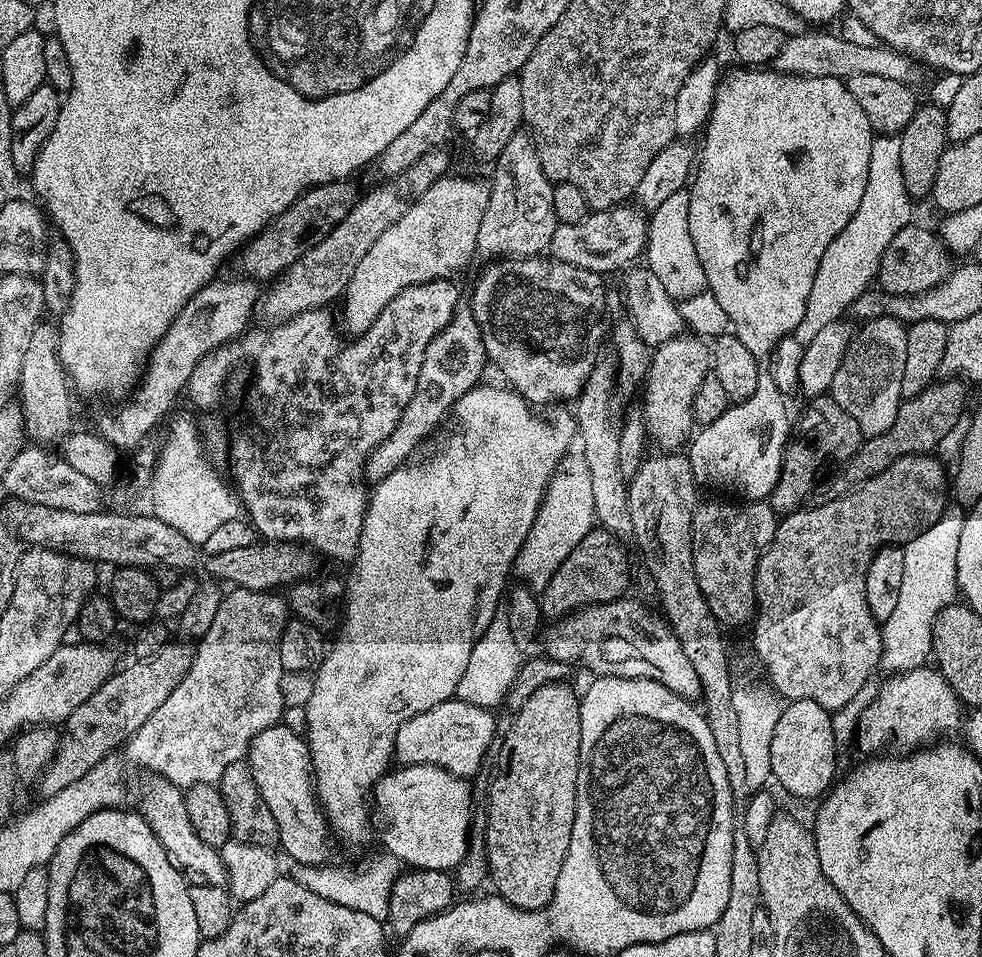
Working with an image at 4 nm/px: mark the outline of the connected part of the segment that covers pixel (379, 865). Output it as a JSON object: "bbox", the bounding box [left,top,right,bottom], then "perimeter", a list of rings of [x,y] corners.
{"bbox":[277,851,404,921],"perimeter":[[[281,851],[277,855],[280,875],[288,876],[292,881],[298,882],[308,890],[319,894],[328,901],[348,906],[354,910],[361,910],[372,918],[385,921],[389,914],[389,898],[394,882],[403,875],[404,865],[400,858],[385,852],[378,852],[366,859],[358,870],[346,872],[334,864],[311,865],[300,863],[291,858],[290,854]]]}

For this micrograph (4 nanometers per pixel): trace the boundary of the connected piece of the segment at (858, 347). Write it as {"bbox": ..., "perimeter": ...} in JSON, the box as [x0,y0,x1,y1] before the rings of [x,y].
{"bbox":[830,316,906,437],"perimeter":[[[892,316],[869,319],[860,332],[853,335],[844,352],[842,366],[834,374],[830,395],[854,422],[858,422],[865,437],[877,436],[890,426],[900,409],[902,399],[902,369],[906,366],[906,325]]]}

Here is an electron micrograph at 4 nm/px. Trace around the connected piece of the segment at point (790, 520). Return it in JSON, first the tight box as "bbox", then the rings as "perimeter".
{"bbox":[750,454,950,714],"perimeter":[[[921,454],[898,458],[842,498],[805,506],[777,523],[772,545],[761,552],[756,567],[756,615],[750,624],[752,646],[777,697],[818,702],[818,706],[836,714],[863,690],[872,671],[880,668],[881,625],[866,606],[864,575],[880,549],[903,546],[918,538],[949,507],[950,476],[934,457]]]}

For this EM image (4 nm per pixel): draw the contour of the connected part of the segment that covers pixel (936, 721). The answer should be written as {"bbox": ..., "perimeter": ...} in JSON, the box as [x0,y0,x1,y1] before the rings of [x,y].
{"bbox":[856,666,962,754],"perimeter":[[[925,666],[909,672],[897,672],[887,679],[860,716],[856,744],[862,751],[868,752],[864,754],[879,753],[883,749],[880,747],[891,738],[892,732],[900,744],[928,746],[939,741],[943,732],[959,726],[962,705],[956,699],[956,693],[945,682],[943,674],[935,667]]]}

